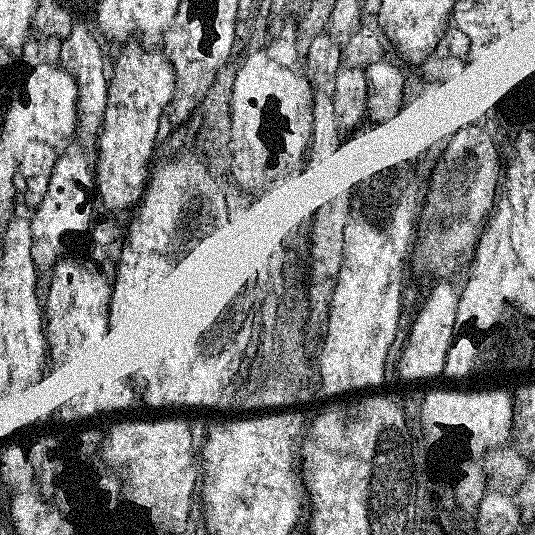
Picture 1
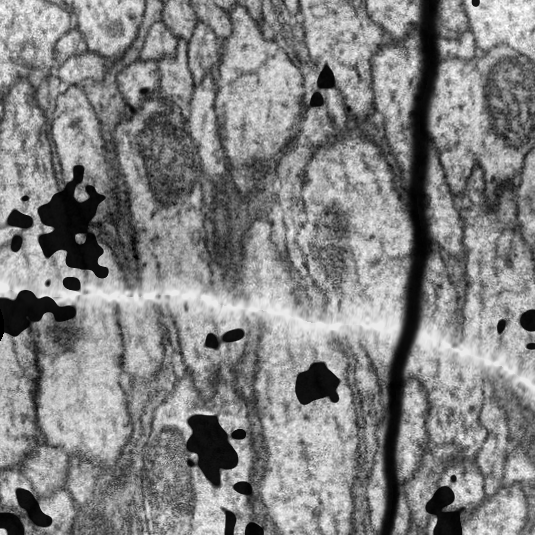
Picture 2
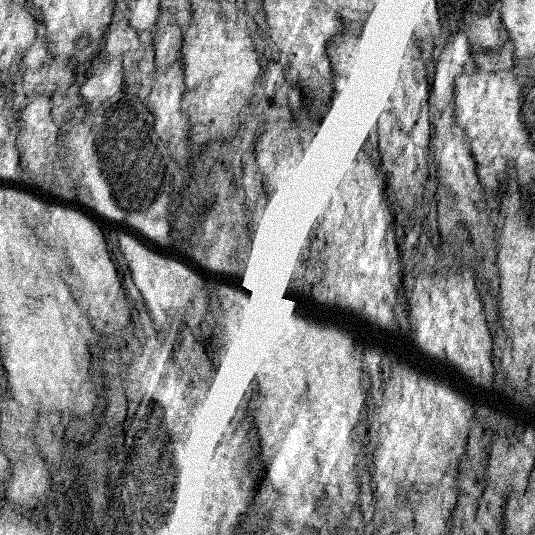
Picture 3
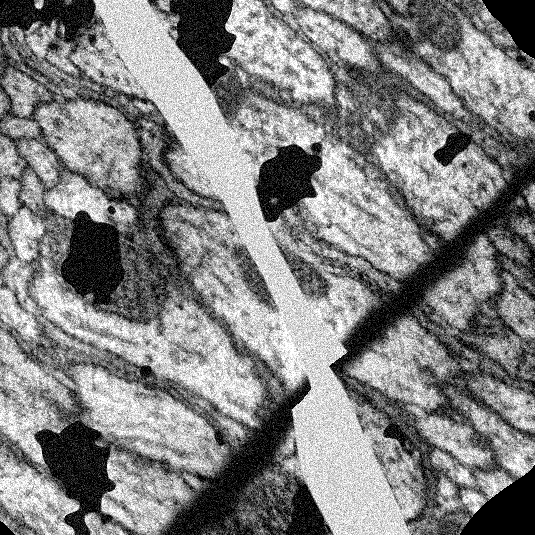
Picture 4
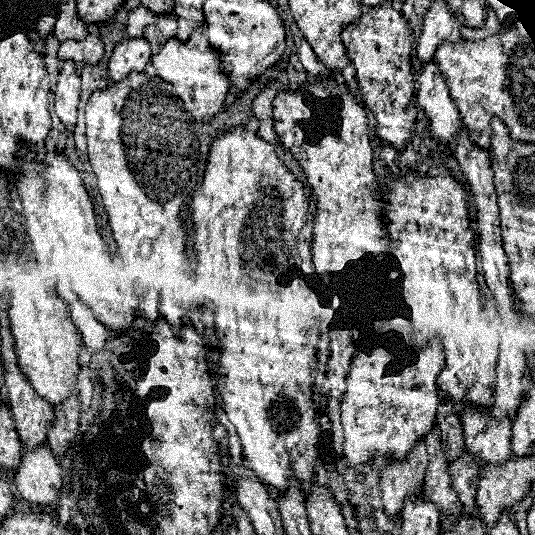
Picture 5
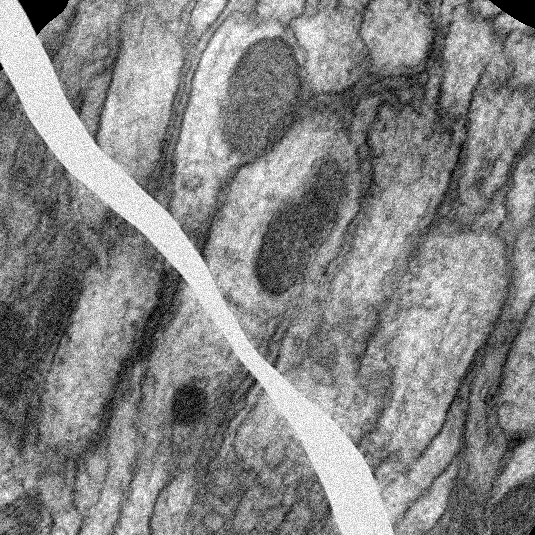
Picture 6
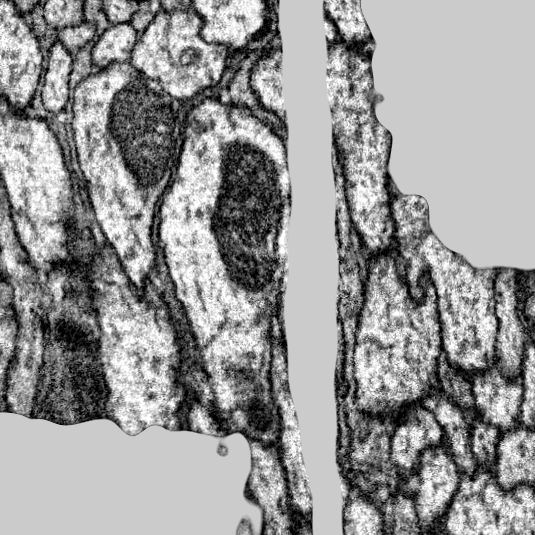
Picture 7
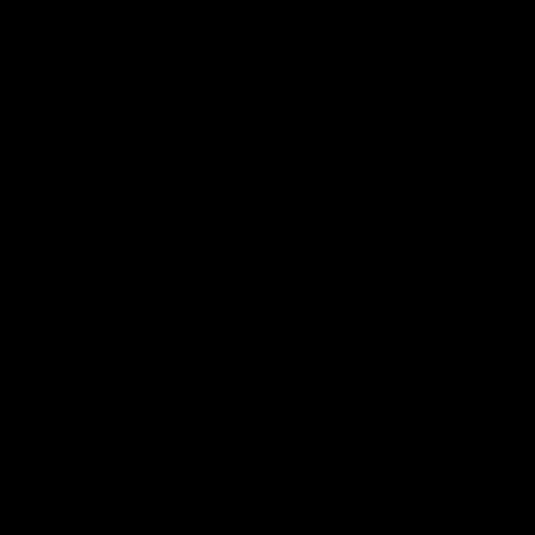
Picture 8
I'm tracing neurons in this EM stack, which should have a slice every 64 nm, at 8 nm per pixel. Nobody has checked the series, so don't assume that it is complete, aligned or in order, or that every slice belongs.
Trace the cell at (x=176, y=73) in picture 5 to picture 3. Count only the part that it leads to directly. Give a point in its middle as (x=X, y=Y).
(x=172, y=128)

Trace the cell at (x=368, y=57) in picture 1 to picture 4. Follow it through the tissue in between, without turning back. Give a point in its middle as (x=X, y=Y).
(x=7, y=195)

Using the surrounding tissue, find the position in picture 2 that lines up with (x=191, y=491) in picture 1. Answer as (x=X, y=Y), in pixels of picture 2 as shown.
(x=371, y=509)

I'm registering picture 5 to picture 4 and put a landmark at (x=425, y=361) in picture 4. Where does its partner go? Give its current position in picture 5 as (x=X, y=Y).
(x=299, y=470)

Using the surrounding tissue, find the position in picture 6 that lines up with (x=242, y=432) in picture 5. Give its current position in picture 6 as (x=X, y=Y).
(x=143, y=399)

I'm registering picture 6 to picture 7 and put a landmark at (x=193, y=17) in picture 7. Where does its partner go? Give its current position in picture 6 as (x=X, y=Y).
(x=365, y=13)

